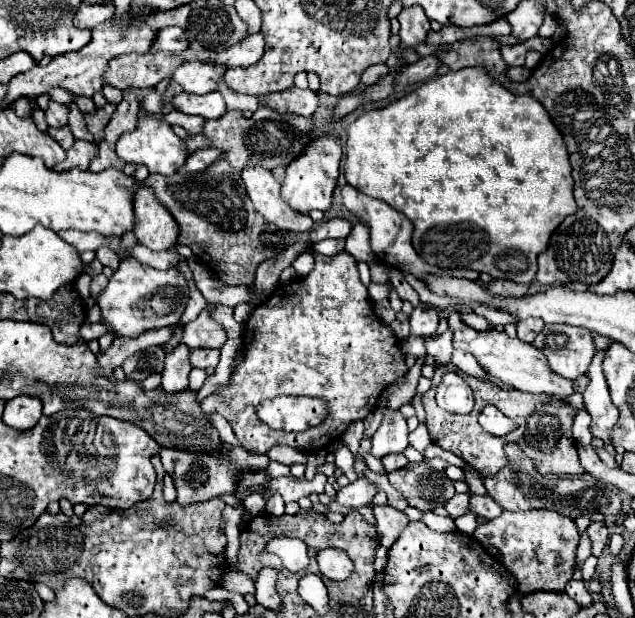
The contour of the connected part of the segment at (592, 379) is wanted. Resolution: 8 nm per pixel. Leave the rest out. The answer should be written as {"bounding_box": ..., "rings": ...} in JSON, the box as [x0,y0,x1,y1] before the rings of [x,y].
{"bounding_box":[583,351,619,447],"rings":[[[597,351],[593,361],[591,361],[591,365],[589,365],[589,371],[587,371],[589,385],[583,391],[583,399],[585,399],[585,405],[587,405],[587,413],[593,419],[591,421],[593,437],[603,439],[605,445],[611,447],[613,445],[611,431],[613,431],[613,425],[617,425],[619,411],[611,403],[611,397],[609,397],[607,381],[605,381],[603,369],[601,369],[603,357],[605,357],[605,351]]]}

